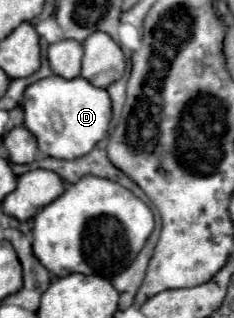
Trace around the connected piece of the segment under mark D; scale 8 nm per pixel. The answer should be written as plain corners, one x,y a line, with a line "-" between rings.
59,75
45,77
29,85
25,89
25,97
27,103
23,103
23,111
25,111
23,125
33,135
37,135
39,151
43,151
49,157
79,159
87,155
107,135
113,117
111,97
107,89
93,87
83,77
75,77
75,79
59,79

